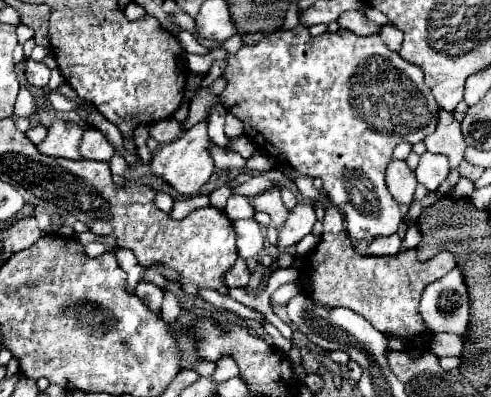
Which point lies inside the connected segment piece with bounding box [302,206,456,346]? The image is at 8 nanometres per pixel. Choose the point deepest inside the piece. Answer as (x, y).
(386, 291)

